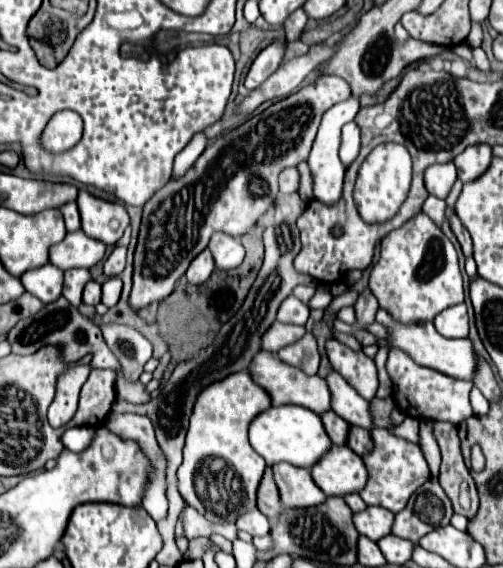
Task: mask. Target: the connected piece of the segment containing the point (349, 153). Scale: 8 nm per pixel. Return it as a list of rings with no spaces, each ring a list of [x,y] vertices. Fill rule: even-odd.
[[[354,122],[344,124],[342,128],[342,146],[340,146],[340,160],[344,166],[350,166],[360,152],[360,128]]]

